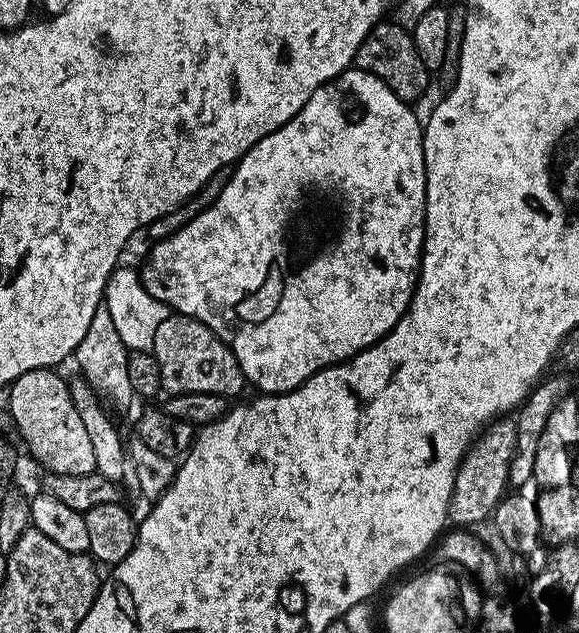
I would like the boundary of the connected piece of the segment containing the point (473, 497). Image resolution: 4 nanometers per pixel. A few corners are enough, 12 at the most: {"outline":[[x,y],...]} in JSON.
{"outline":[[497,419],[460,460],[448,520],[476,527],[506,495],[516,423]]}

